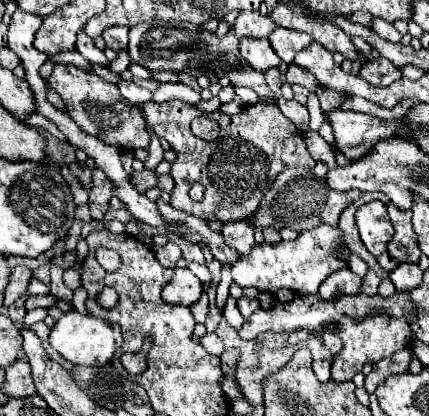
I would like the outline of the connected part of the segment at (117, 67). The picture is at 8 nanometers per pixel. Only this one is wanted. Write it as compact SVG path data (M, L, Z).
M126 48L124 52L116 52L116 60L110 62L110 68L116 74L120 74L120 72L124 72L128 68L128 64L130 64L130 60L128 60L128 48Z

